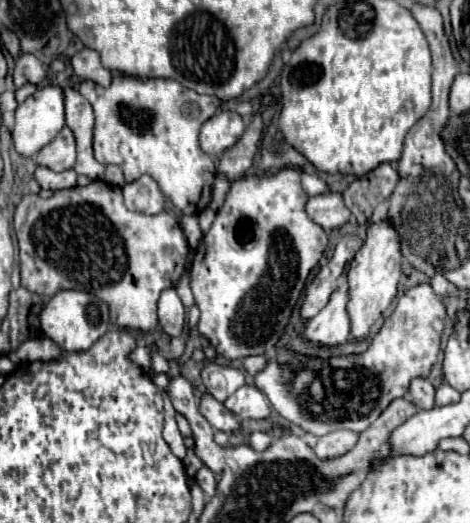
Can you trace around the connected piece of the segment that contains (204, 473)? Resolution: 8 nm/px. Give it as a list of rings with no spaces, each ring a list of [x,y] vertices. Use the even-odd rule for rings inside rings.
[[[201,467],[195,475],[195,481],[199,483],[199,487],[203,489],[203,493],[207,493],[209,497],[215,495],[215,487],[217,487],[217,475],[213,471],[209,471],[209,467]]]

